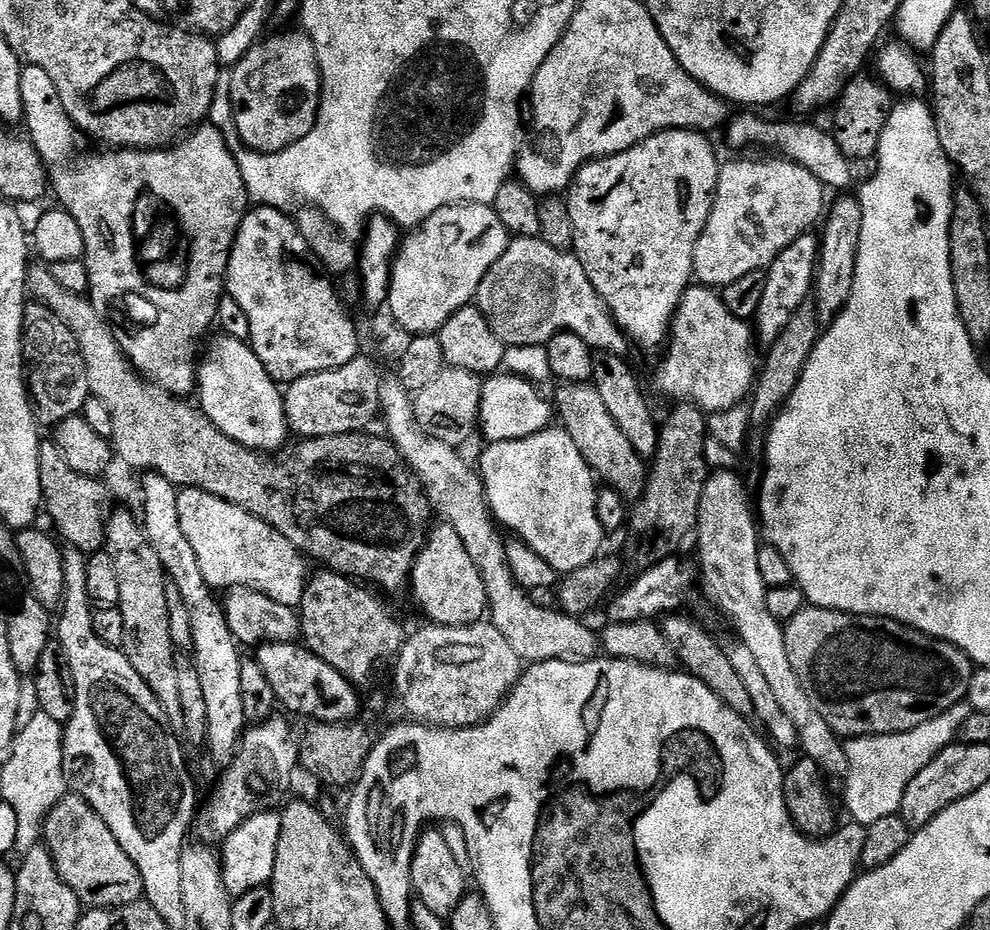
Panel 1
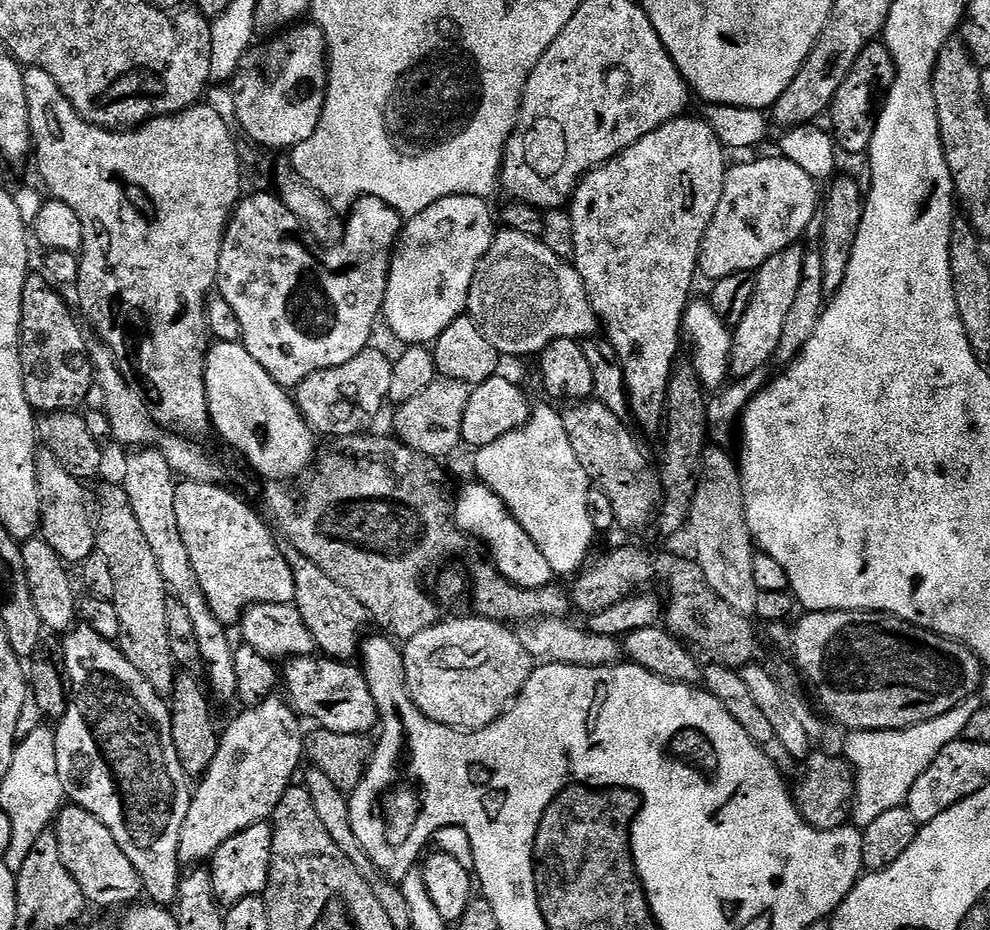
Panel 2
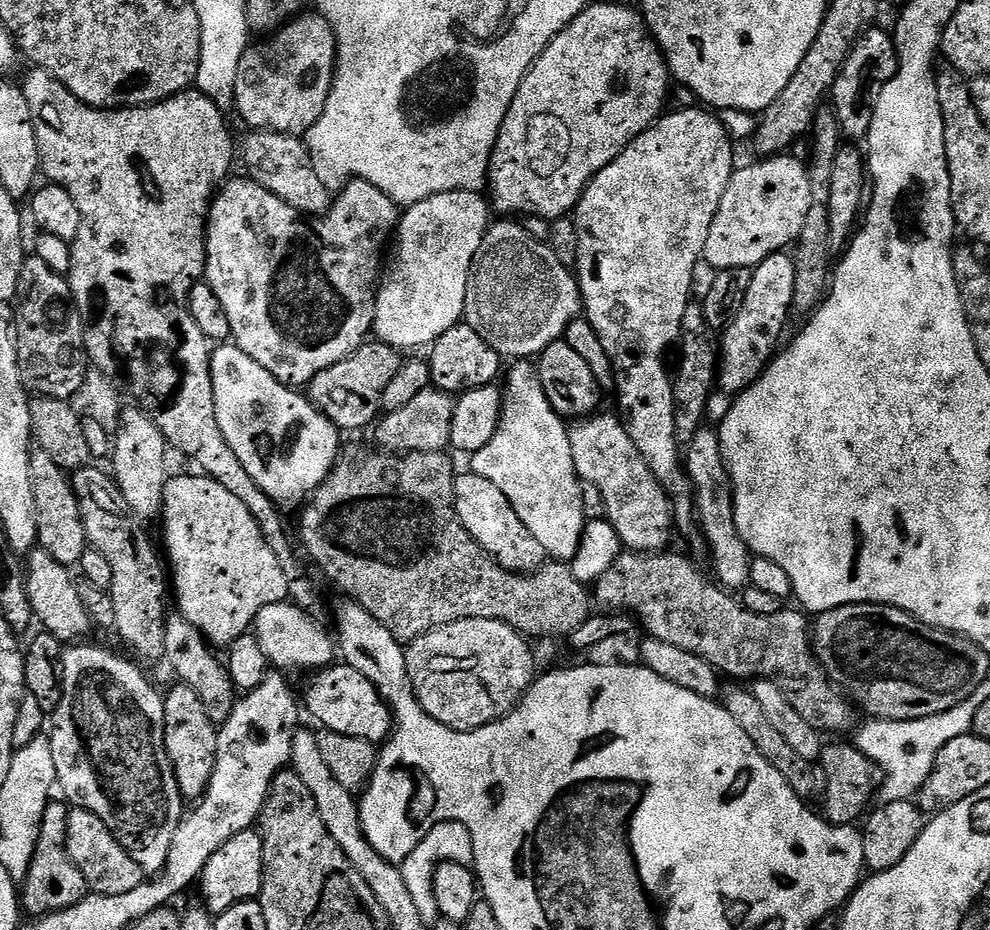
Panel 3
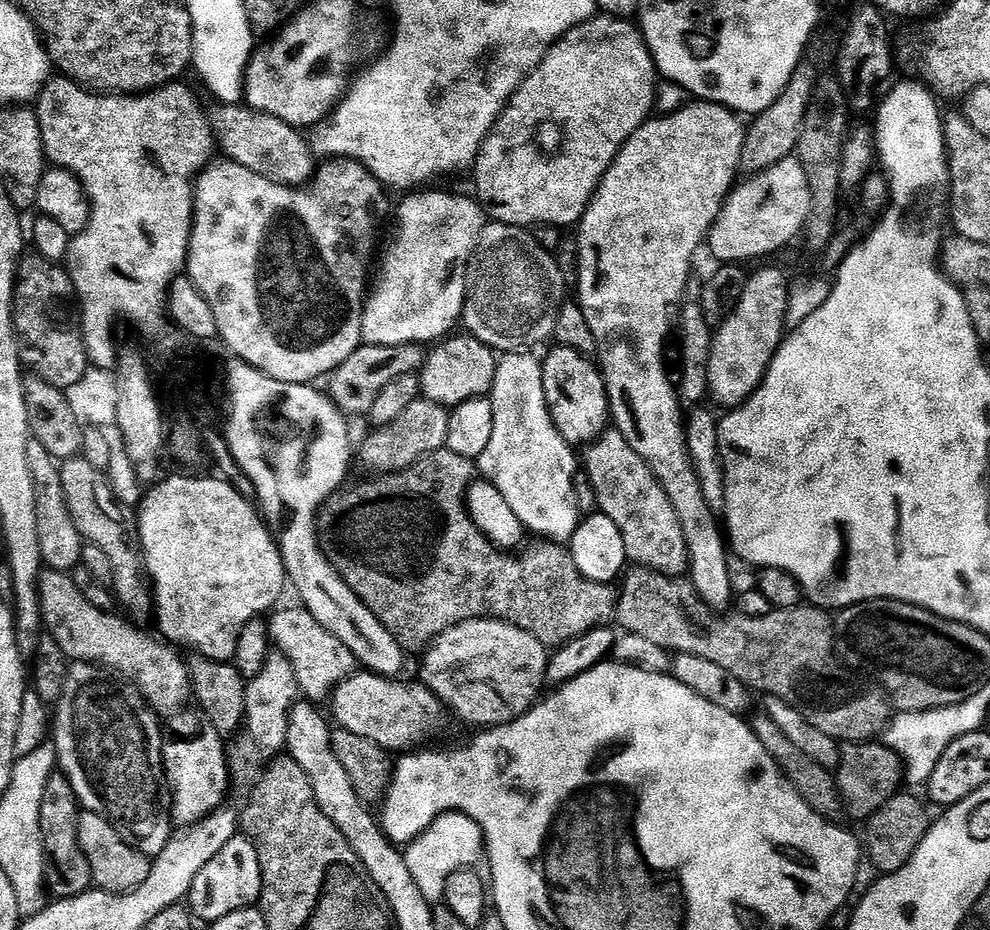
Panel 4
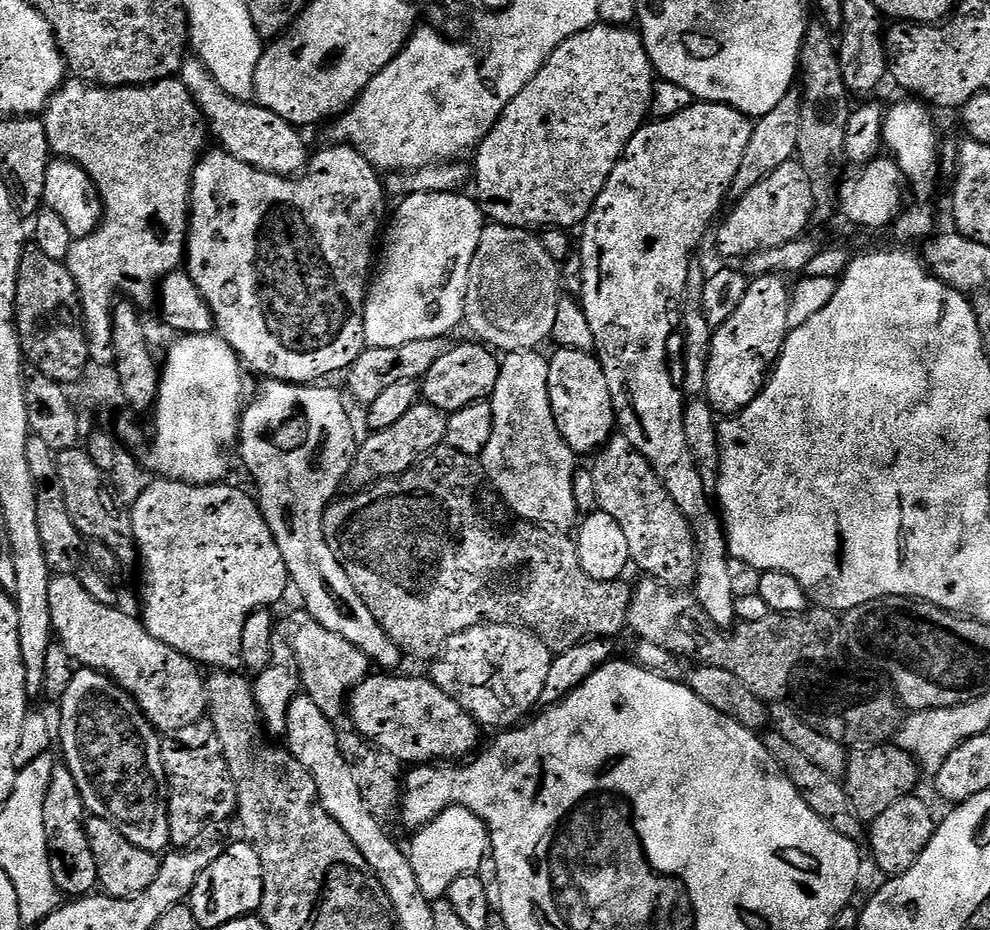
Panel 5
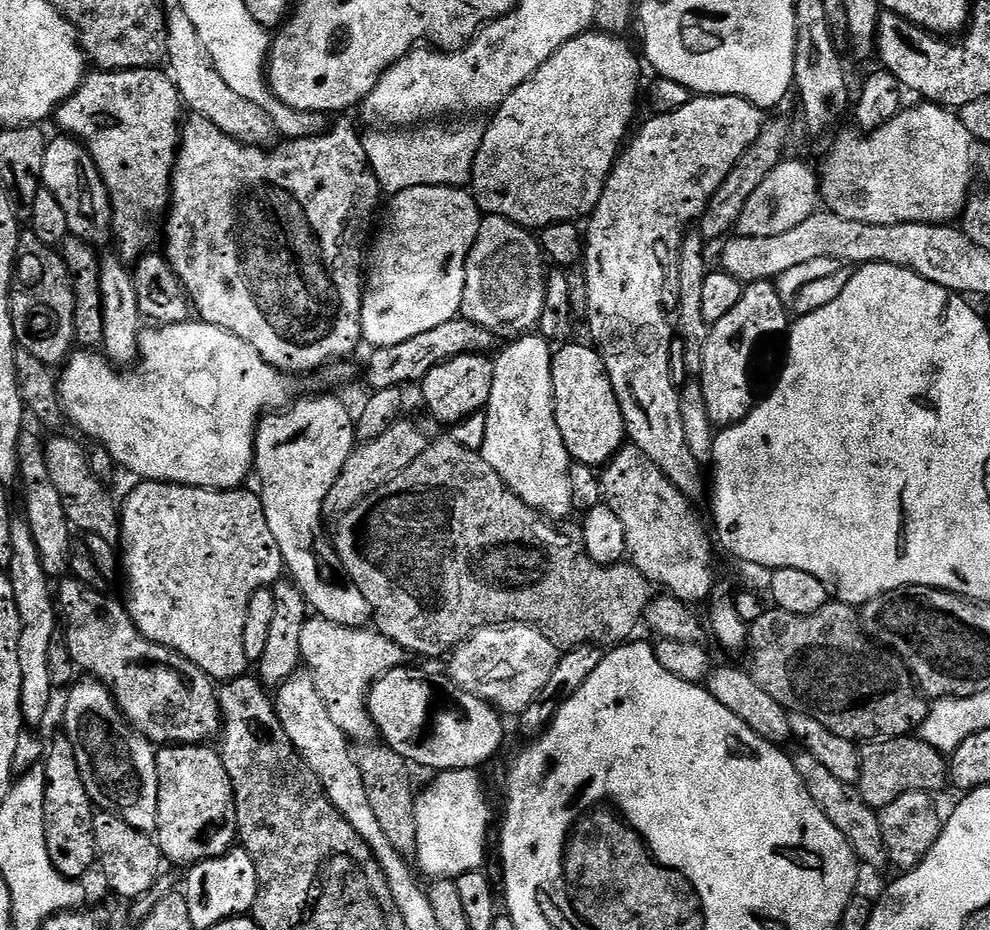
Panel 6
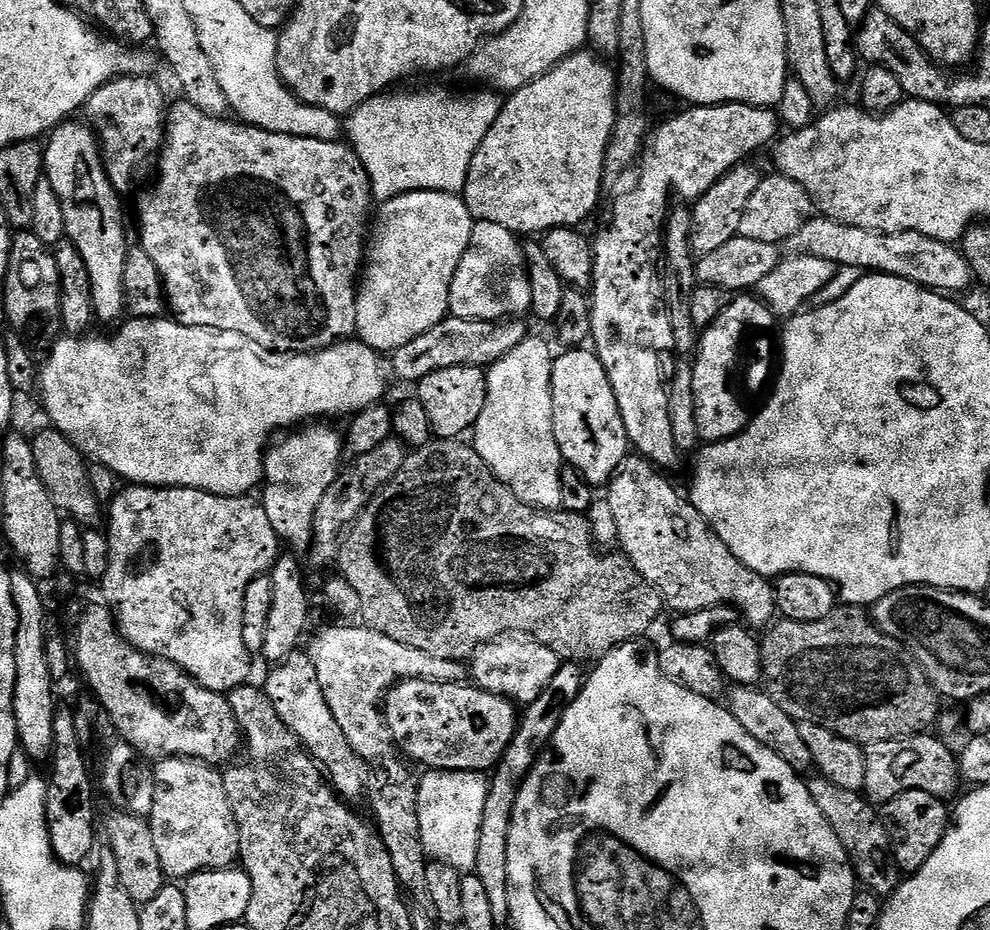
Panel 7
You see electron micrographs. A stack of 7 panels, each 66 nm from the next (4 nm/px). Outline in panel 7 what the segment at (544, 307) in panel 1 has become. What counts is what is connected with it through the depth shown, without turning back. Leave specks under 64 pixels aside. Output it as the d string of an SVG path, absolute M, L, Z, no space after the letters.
M475 221L470 234L470 246L466 246L466 254L462 254L462 262L450 286L449 313L467 320L503 322L509 318L523 317L523 312L527 313L531 306L532 291L528 277L528 259L524 256L521 237L517 233L506 230L506 226L498 226L498 222Z

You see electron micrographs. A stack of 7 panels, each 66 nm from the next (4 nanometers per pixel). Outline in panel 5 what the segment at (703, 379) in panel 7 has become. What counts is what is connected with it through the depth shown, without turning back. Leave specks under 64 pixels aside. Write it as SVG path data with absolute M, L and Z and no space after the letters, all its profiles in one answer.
M780 274L755 277L742 302L738 302L738 310L713 331L712 343L708 346L704 396L708 407L721 417L731 418L750 406L766 383L770 362L779 357L788 341L786 314L790 288L788 284L784 285L784 280Z

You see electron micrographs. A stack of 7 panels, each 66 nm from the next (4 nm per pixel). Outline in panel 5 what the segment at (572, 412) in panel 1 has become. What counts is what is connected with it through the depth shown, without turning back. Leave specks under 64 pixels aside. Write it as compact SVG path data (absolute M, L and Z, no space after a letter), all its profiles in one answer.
M622 434L613 435L612 439L595 453L594 459L596 461L590 465L590 471L594 478L595 503L599 511L610 514L626 534L631 563L635 566L637 564L644 571L645 577L661 580L671 588L691 589L696 582L696 557L692 531L682 510L678 510L674 498L670 498L670 494L664 489L663 482L656 477L655 468L648 463L645 456L633 449Z

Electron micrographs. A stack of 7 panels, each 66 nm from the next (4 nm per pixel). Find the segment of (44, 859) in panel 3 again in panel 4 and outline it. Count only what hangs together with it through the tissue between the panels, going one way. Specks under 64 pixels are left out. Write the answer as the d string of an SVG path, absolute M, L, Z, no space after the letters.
M53 772L50 782L46 782L46 794L42 794L40 833L48 863L44 886L47 895L58 900L74 898L93 887L90 864L86 862L86 856L78 846L78 818L81 811L80 801L76 799L74 790L63 772Z

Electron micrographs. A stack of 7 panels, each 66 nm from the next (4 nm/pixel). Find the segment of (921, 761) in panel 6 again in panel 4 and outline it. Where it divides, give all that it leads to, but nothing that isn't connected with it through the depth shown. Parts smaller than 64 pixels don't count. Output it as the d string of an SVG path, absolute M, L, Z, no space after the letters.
M880 742L840 744L840 760L834 769L836 790L843 811L848 811L860 822L868 821L890 798L901 791L904 767L897 756Z

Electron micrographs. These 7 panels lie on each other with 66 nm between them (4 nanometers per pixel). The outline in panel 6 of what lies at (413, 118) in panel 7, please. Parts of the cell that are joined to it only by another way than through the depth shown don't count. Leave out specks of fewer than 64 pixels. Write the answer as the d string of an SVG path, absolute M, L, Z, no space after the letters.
M452 122L449 128L432 128L436 126L424 126L419 130L376 130L373 136L365 135L363 137L364 149L368 155L368 161L372 167L372 173L378 178L381 189L385 193L395 194L398 192L405 192L410 190L414 186L446 186L447 188L459 188L461 186L467 185L472 178L472 167L474 166L474 158L478 154L478 150L482 146L482 138L484 137L485 125L481 124L464 124L468 122Z

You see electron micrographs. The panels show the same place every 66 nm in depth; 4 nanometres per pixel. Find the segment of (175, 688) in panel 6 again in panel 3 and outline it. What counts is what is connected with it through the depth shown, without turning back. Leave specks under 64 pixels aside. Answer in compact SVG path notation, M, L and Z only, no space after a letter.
M38 546L26 556L26 583L32 615L43 631L54 634L61 642L80 642L91 628L94 628L93 617L88 615L88 608L80 597L78 584L72 581L69 565L54 562L46 550Z

